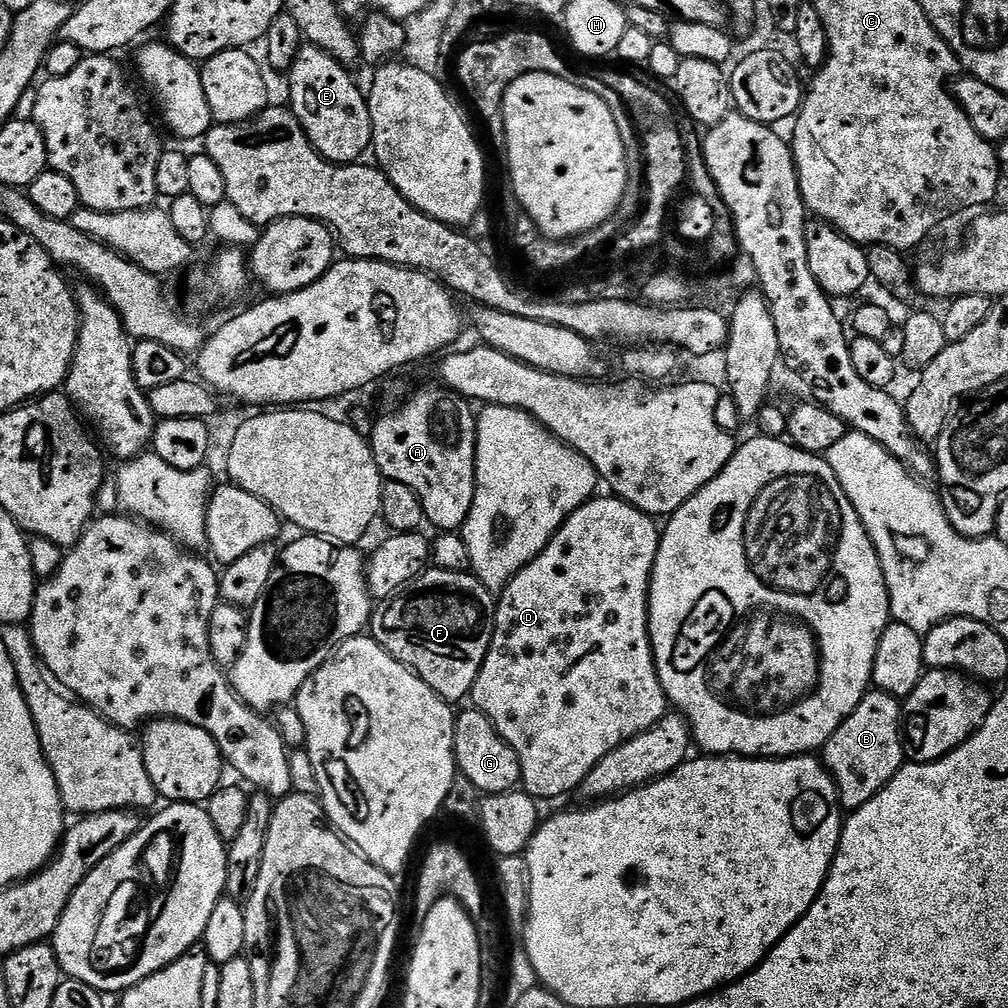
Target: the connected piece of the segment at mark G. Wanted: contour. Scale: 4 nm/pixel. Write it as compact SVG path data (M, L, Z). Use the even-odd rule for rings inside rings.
M468 706L464 713L456 716L454 750L459 775L464 776L484 796L510 792L521 787L520 759L516 751L504 741L496 728L475 706Z

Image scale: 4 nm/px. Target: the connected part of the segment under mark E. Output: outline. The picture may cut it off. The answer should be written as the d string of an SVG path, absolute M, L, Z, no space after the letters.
M305 43L294 58L292 71L287 73L288 96L292 99L290 111L298 118L309 142L318 150L323 160L337 166L355 164L360 156L372 147L372 123L367 95L356 85L349 69L326 50Z

